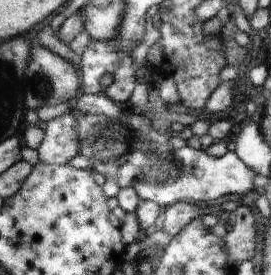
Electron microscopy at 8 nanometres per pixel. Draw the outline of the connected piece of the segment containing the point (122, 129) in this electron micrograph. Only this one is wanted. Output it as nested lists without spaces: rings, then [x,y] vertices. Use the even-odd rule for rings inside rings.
[[[123,108],[121,113],[117,115],[117,117],[107,117],[99,114],[75,114],[77,118],[77,133],[81,135],[79,139],[79,154],[83,155],[83,157],[87,157],[89,159],[92,159],[91,163],[91,169],[95,171],[95,173],[101,173],[105,177],[105,179],[111,179],[116,182],[118,187],[120,189],[125,189],[128,187],[132,187],[139,196],[140,201],[154,201],[159,205],[159,207],[171,207],[171,205],[175,205],[175,201],[215,201],[215,197],[225,197],[225,195],[239,195],[239,197],[247,195],[253,187],[255,187],[255,171],[253,169],[249,169],[241,159],[239,159],[239,156],[232,151],[228,151],[225,153],[225,155],[222,155],[221,157],[215,157],[209,153],[205,153],[205,150],[203,149],[195,149],[191,146],[184,146],[181,148],[171,148],[170,139],[173,136],[174,133],[172,133],[169,130],[161,129],[161,133],[157,133],[157,135],[153,135],[153,131],[149,129],[149,125],[145,123],[145,116],[142,115],[138,111],[132,111],[128,108]]]

